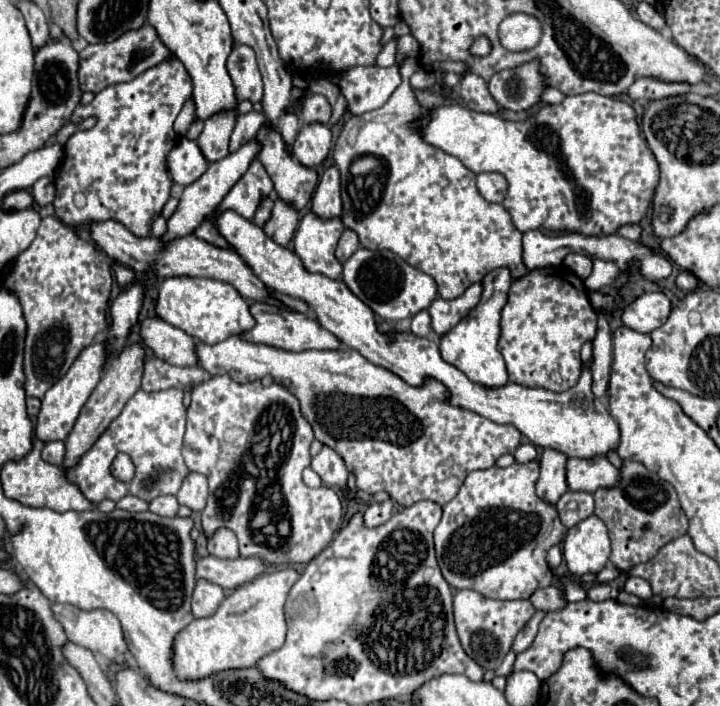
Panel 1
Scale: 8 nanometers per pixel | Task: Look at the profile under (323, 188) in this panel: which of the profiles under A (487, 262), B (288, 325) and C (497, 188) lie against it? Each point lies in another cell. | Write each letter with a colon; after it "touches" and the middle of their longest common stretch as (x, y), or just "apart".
A: touches (340, 188)
B: apart
C: apart

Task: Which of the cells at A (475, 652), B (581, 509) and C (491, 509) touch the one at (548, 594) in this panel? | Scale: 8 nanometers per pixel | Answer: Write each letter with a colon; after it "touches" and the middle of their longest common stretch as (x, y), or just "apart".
A: touches (533, 604)
B: apart
C: touches (539, 589)

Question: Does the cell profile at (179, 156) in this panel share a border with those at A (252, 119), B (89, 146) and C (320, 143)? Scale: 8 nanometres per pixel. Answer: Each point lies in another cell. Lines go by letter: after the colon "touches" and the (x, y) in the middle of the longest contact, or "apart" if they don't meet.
A: apart
B: touches (165, 161)
C: apart

